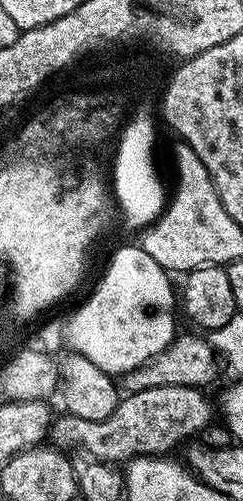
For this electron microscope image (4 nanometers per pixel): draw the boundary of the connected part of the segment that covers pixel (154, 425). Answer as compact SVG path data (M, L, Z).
M162 385L151 387L125 394L119 400L117 408L112 415L102 421L92 421L70 414L57 416L50 428L51 442L61 450L78 450L91 455L93 459L102 460L113 465L127 464L128 460L142 455L163 456L172 453L179 443L192 441L197 438L214 421L214 403L204 396L205 392L199 387L187 387L186 385Z

